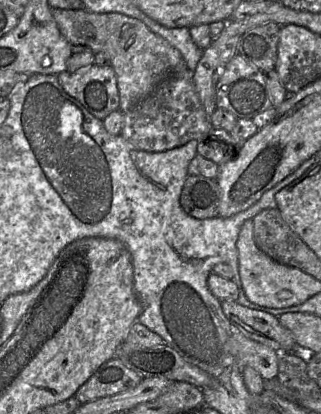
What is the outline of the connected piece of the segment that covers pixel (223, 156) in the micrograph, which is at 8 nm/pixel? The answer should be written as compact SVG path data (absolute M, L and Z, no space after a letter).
M212 128L208 135L197 145L197 154L222 165L230 161L241 148L235 148L235 142L228 131Z

